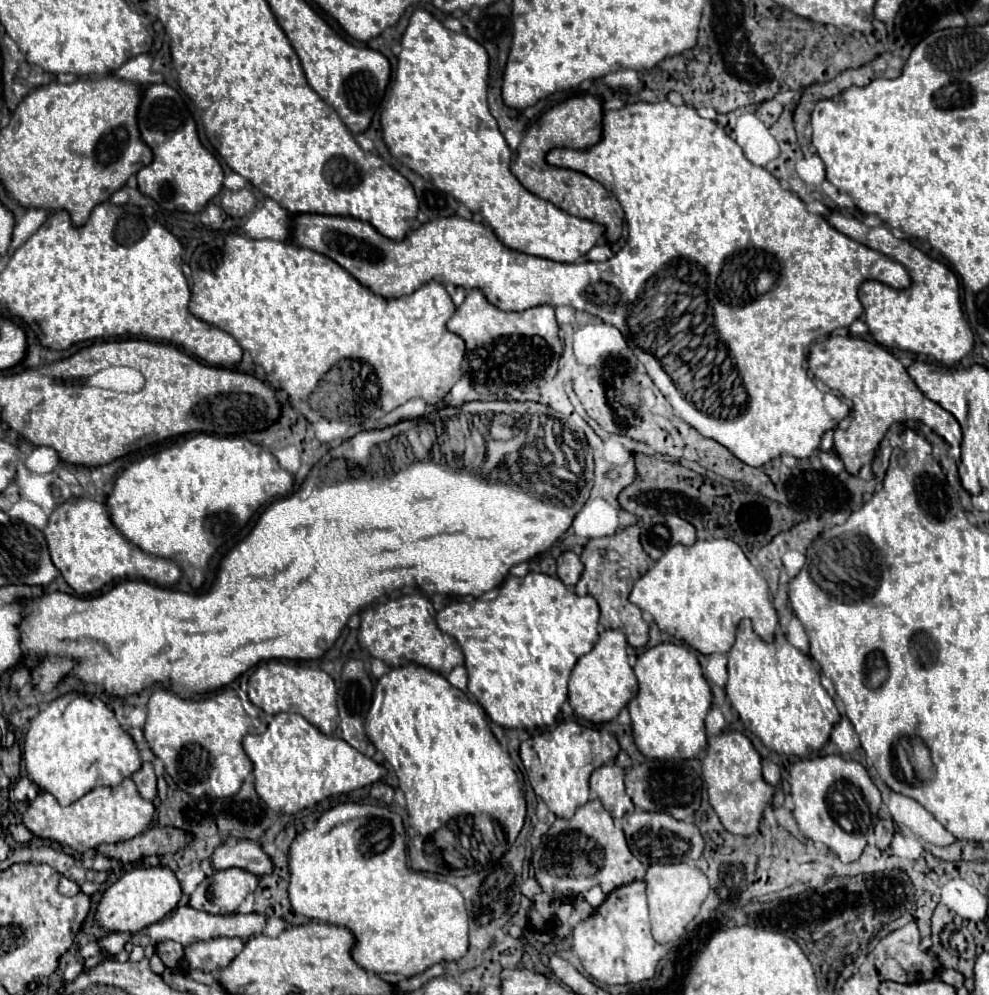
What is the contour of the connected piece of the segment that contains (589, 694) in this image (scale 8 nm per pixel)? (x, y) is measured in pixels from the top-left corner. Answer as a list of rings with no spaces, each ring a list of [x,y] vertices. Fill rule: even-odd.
[[[619,629],[599,633],[595,647],[577,659],[569,677],[569,705],[579,717],[599,725],[613,719],[637,695],[637,677],[627,661],[627,639]]]

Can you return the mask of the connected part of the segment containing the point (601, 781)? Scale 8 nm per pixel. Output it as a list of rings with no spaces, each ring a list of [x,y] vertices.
[[[603,765],[591,775],[591,791],[597,793],[603,807],[615,817],[621,819],[627,813],[633,813],[633,801],[625,793],[625,771],[617,765]]]

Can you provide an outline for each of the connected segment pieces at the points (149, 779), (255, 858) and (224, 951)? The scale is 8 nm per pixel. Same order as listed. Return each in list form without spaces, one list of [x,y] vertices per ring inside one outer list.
[[[143,763],[141,769],[131,775],[131,779],[135,781],[135,785],[137,785],[141,797],[145,797],[145,799],[149,799],[149,801],[155,799],[155,795],[157,795],[157,783],[155,783],[157,777],[155,777],[155,773],[153,773],[153,765],[151,765],[151,763]]]
[[[237,841],[235,845],[223,843],[213,851],[211,863],[213,863],[213,869],[217,869],[217,871],[229,869],[229,867],[239,867],[257,877],[273,871],[271,859],[265,855],[261,845],[255,841]]]
[[[217,937],[213,941],[199,941],[185,949],[185,957],[191,967],[201,971],[215,971],[225,967],[243,947],[241,939]]]

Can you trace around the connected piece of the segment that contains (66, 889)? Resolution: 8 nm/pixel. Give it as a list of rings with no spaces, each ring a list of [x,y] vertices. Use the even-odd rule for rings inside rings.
[[[61,877],[57,889],[59,889],[63,895],[69,895],[69,897],[73,897],[73,895],[79,893],[79,885],[77,885],[75,881],[71,881],[69,877]]]

